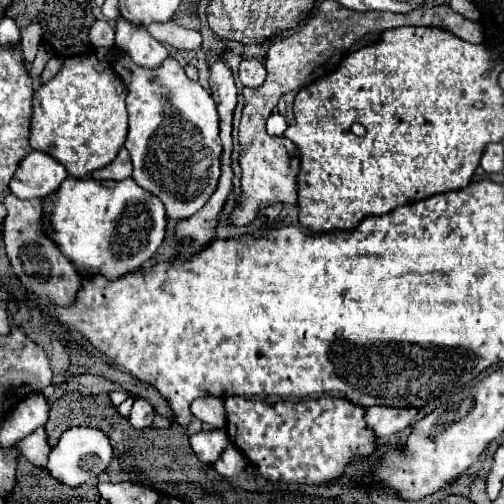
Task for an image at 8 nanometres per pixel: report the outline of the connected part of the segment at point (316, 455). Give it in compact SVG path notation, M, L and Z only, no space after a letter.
M229 396L225 400L227 410L227 434L231 442L245 454L261 476L283 482L307 482L323 484L343 476L345 464L355 456L371 456L375 450L375 434L365 428L365 407L357 406L343 397L321 396L309 400L279 400L275 404L263 400L247 400L241 396Z

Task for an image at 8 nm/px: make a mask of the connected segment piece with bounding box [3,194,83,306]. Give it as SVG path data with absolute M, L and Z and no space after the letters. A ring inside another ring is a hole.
M5 194L3 204L7 216L3 220L5 230L5 248L11 260L11 266L27 290L41 300L51 300L57 306L69 306L75 302L77 292L81 290L81 276L73 264L61 254L61 250L43 234L41 230L41 200L21 200L13 194Z

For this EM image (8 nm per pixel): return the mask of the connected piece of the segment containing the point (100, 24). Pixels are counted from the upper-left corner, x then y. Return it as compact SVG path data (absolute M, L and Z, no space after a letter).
M95 20L89 28L89 40L95 48L113 48L115 46L115 30L107 20Z

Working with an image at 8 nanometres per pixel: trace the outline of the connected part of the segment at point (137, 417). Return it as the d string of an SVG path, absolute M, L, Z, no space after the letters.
M135 398L129 414L129 422L133 424L133 428L147 428L151 420L153 420L153 406L143 398Z

